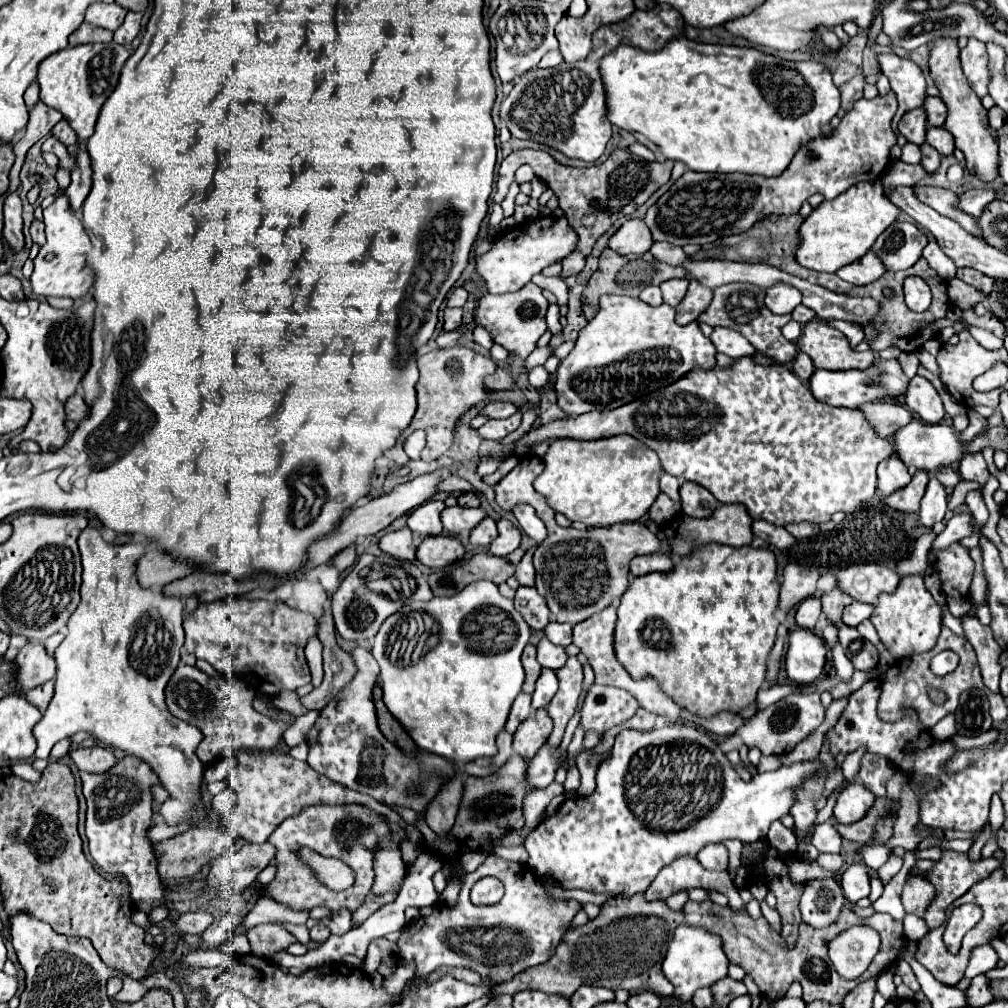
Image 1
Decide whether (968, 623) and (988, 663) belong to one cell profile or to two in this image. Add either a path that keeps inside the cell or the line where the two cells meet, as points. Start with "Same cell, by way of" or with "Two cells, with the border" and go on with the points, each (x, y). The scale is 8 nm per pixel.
Same cell, by way of (977, 643)

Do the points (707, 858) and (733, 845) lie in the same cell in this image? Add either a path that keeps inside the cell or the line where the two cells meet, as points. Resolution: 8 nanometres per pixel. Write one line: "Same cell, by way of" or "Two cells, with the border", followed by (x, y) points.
Two cells, with the border (722, 843), (722, 845), (725, 845), (728, 848), (729, 853), (727, 870)

